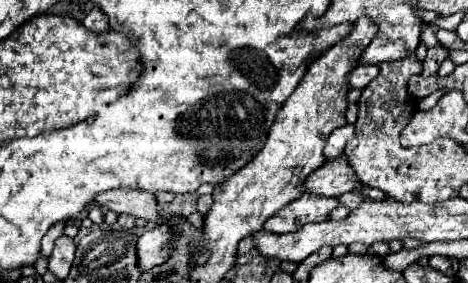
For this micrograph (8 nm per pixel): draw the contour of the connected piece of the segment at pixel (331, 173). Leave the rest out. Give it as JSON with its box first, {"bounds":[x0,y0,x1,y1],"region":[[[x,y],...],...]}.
{"bounds":[305,155,357,197],"region":[[[341,155],[335,161],[325,161],[317,171],[313,171],[305,179],[305,193],[317,195],[317,197],[339,197],[357,183],[357,177],[353,177],[353,169],[347,171],[347,161]]]}

